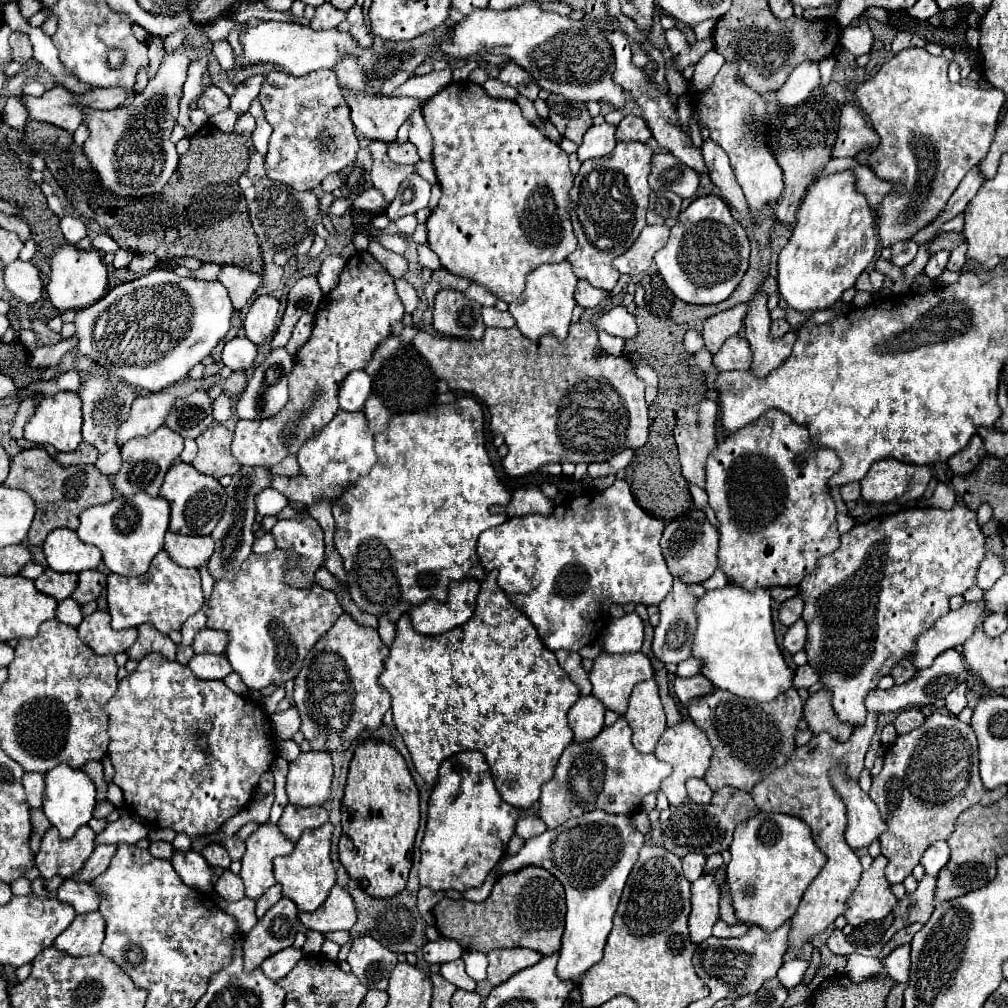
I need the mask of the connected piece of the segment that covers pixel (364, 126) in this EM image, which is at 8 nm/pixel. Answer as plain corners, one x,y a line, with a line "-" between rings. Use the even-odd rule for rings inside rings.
343,90
345,102
351,108
351,120
369,140
393,142
399,126
407,120
413,108
423,106
417,98
393,98
379,94
349,94

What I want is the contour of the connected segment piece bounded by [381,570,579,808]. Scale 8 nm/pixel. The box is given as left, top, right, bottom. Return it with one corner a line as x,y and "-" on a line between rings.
497,570
487,572
477,596
475,614
469,622
439,636
423,636
413,630
409,616
397,620
395,640
385,660
381,684
391,694
393,722
403,736
415,770
429,784
437,782
439,764
463,750
477,750
491,766
501,798
517,808
529,808
539,800
541,786
553,778
561,752
573,740
567,722
569,708
577,702
579,690
559,666
555,654
545,648
535,626
497,586

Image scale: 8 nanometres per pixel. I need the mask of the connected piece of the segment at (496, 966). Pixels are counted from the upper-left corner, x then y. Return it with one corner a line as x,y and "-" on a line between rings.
503,948
503,950
489,952
487,958
489,958
487,980
493,986
499,986
507,978
511,978
515,972
537,964
543,958
543,954
529,948

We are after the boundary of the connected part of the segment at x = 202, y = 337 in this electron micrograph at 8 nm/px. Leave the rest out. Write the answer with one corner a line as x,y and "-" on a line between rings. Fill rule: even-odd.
153,268
145,276
109,290
99,302
77,314
77,348
81,354
93,358
97,364
105,366
107,370
113,370
115,376
129,382
131,386
145,388
149,392
159,392
169,384
185,378
197,362
211,354
217,342
227,334
231,314
233,304
221,282
183,278
175,274
175,270

